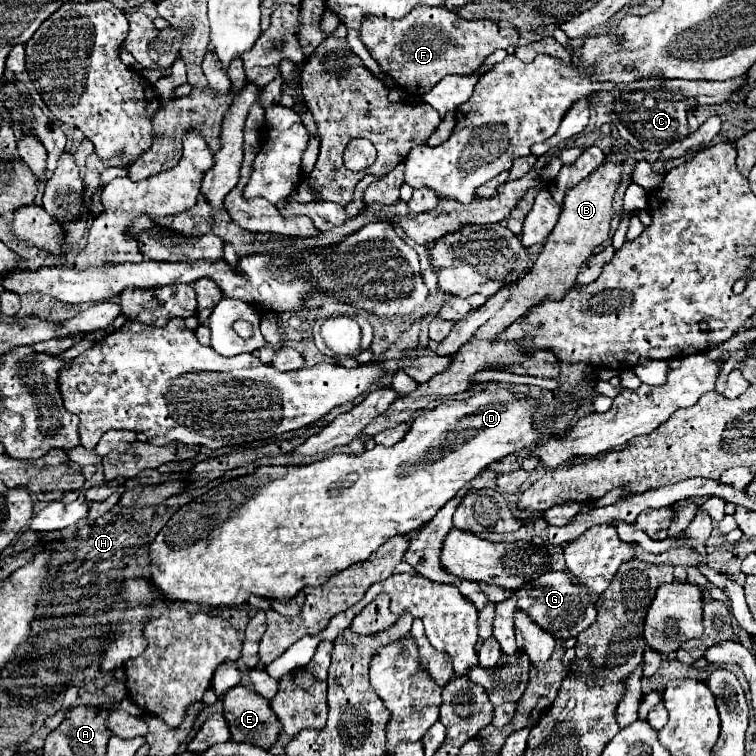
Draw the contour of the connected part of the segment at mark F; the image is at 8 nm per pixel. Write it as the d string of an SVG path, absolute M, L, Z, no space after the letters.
M417 6L415 12L401 20L365 18L359 36L381 68L411 96L425 94L447 74L471 74L497 48L515 46L519 40L515 28L501 28L487 20L469 22L437 6Z

